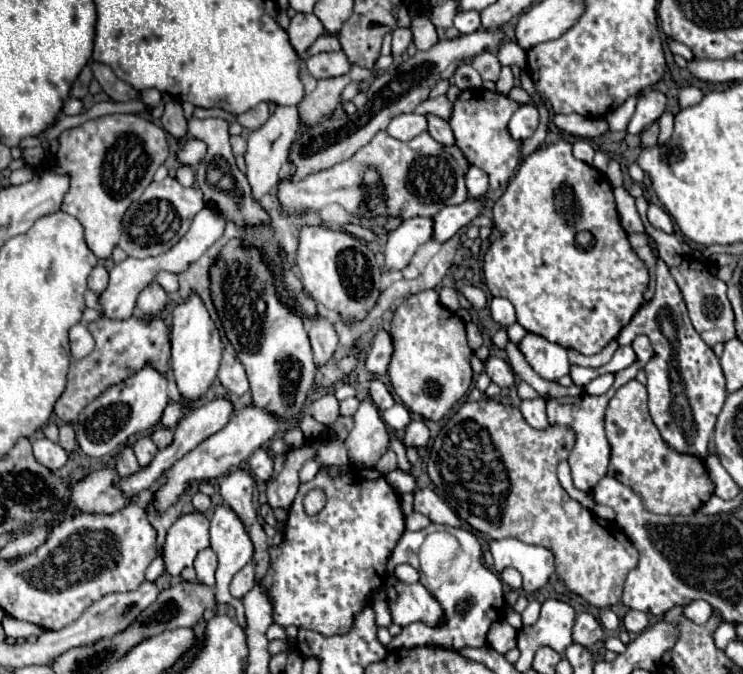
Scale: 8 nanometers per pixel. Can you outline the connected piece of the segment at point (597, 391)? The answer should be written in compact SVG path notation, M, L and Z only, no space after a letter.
M606 373L606 375L600 375L596 377L592 383L588 383L584 389L590 393L590 395L604 395L614 383L614 375L612 373Z

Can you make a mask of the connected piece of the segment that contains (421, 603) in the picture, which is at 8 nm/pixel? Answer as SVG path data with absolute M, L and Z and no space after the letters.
M392 575L386 583L386 601L392 611L392 623L400 627L408 627L416 621L428 627L442 623L442 607L422 583L400 583L400 579Z

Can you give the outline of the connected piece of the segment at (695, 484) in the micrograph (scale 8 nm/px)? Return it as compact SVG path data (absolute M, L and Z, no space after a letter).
M636 379L620 387L610 399L606 409L606 437L612 447L608 475L638 493L648 511L660 515L692 515L712 497L714 487L706 467L702 467L704 461L694 455L678 453L664 443L648 415L646 387Z

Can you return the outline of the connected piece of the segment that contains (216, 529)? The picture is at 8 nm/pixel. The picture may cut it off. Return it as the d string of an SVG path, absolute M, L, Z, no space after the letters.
M216 505L214 513L212 513L212 521L210 521L210 547L212 551L218 555L218 569L216 569L216 599L220 603L227 603L235 608L236 620L241 627L246 630L247 623L245 619L244 606L241 600L234 599L228 591L228 585L232 581L232 577L246 565L252 561L254 555L254 547L252 547L252 539L248 535L248 529L244 527L244 521L236 515L236 511L228 505Z

